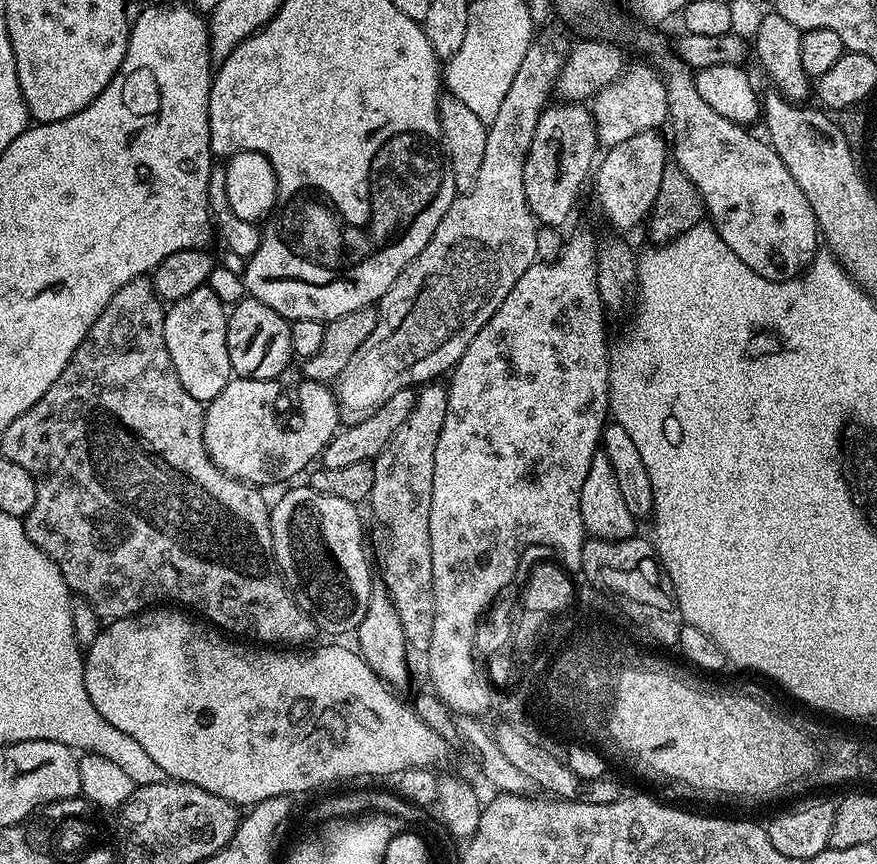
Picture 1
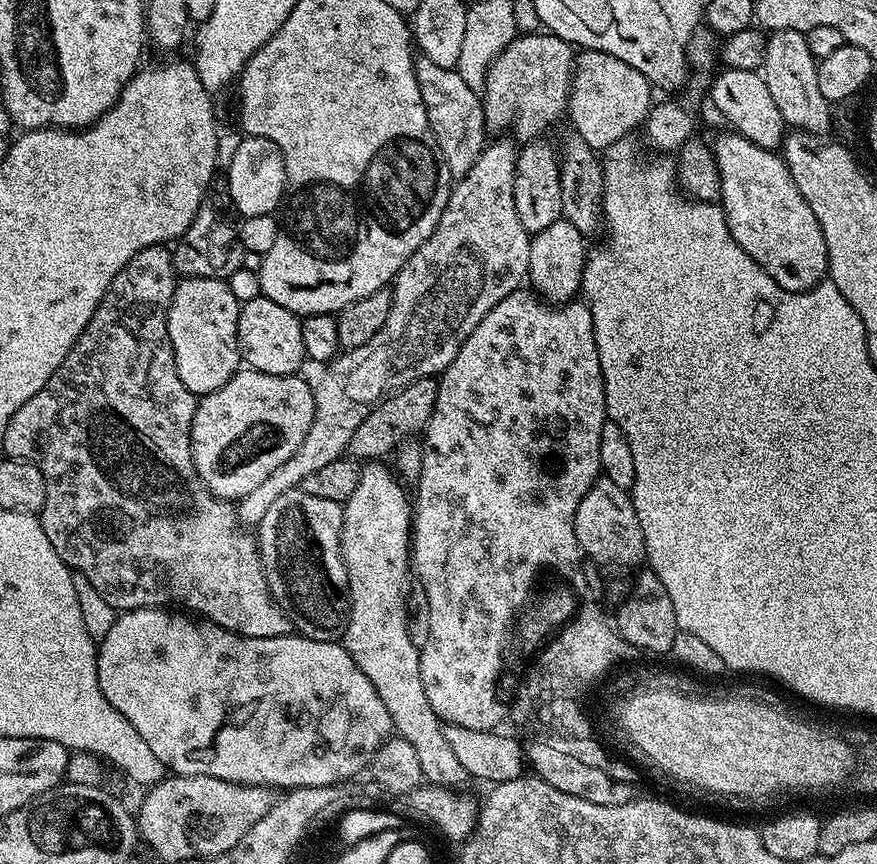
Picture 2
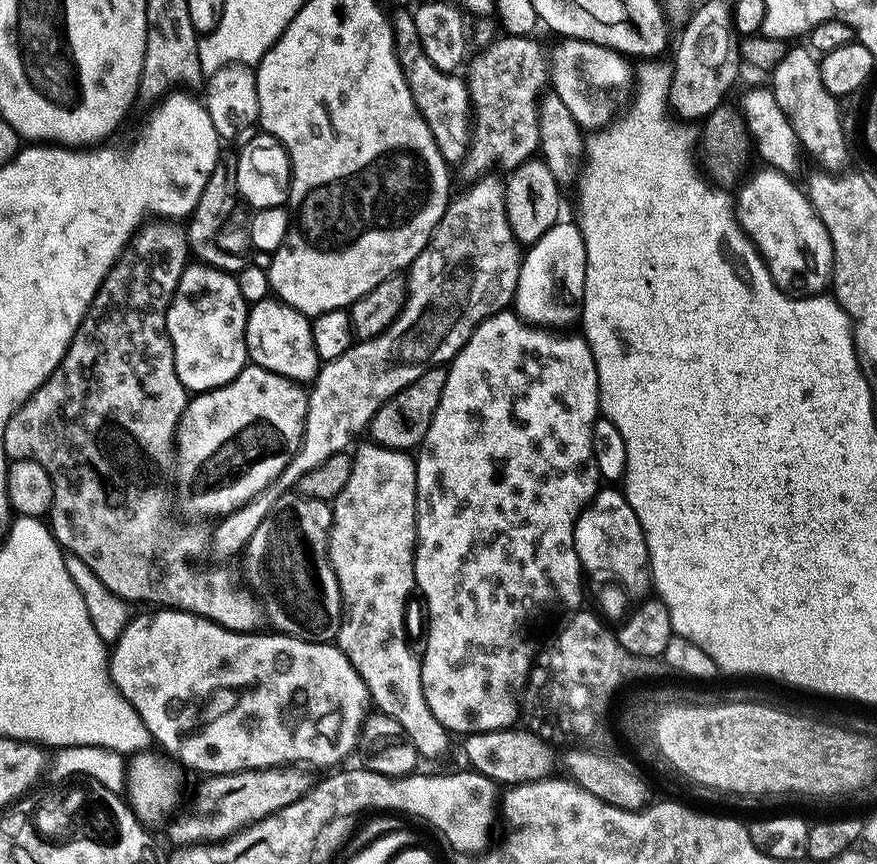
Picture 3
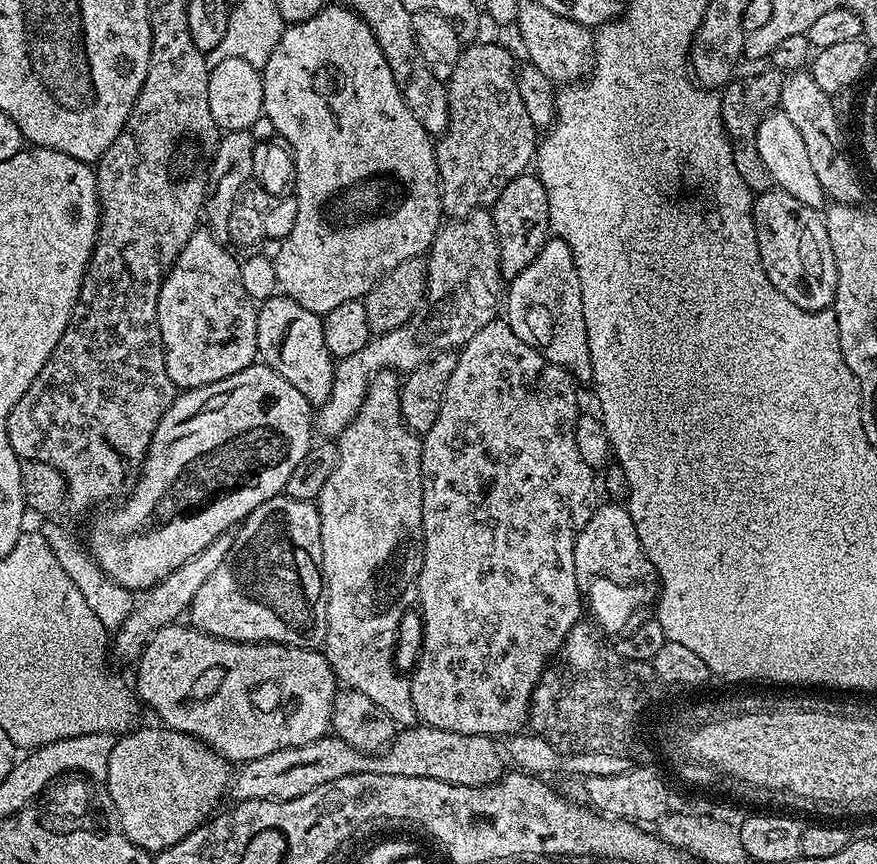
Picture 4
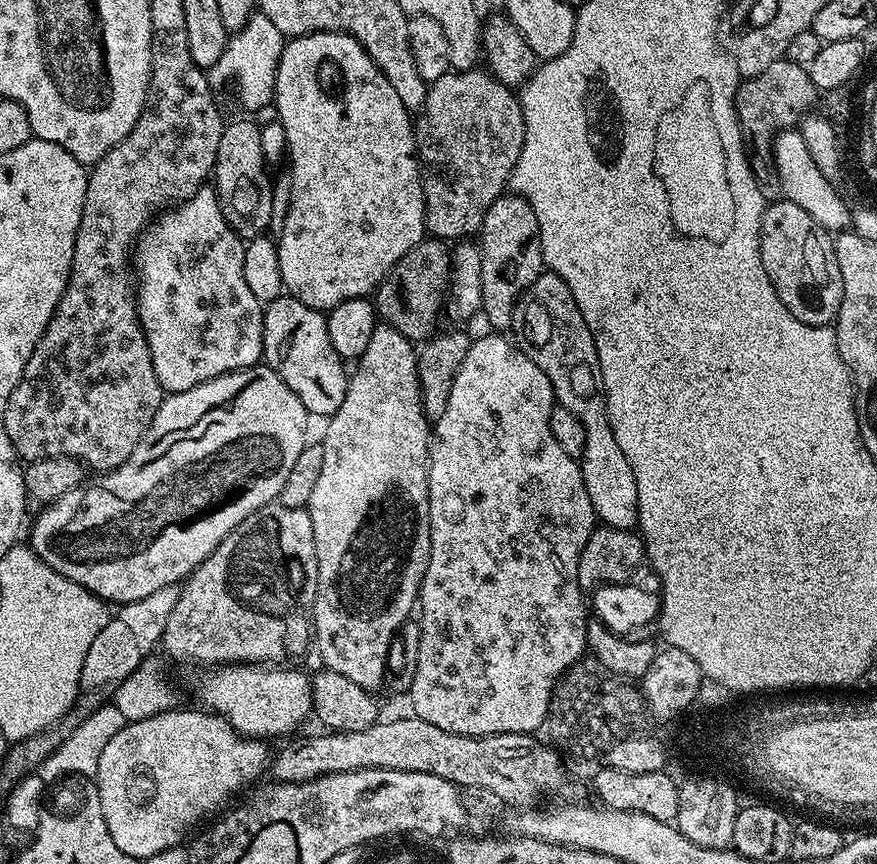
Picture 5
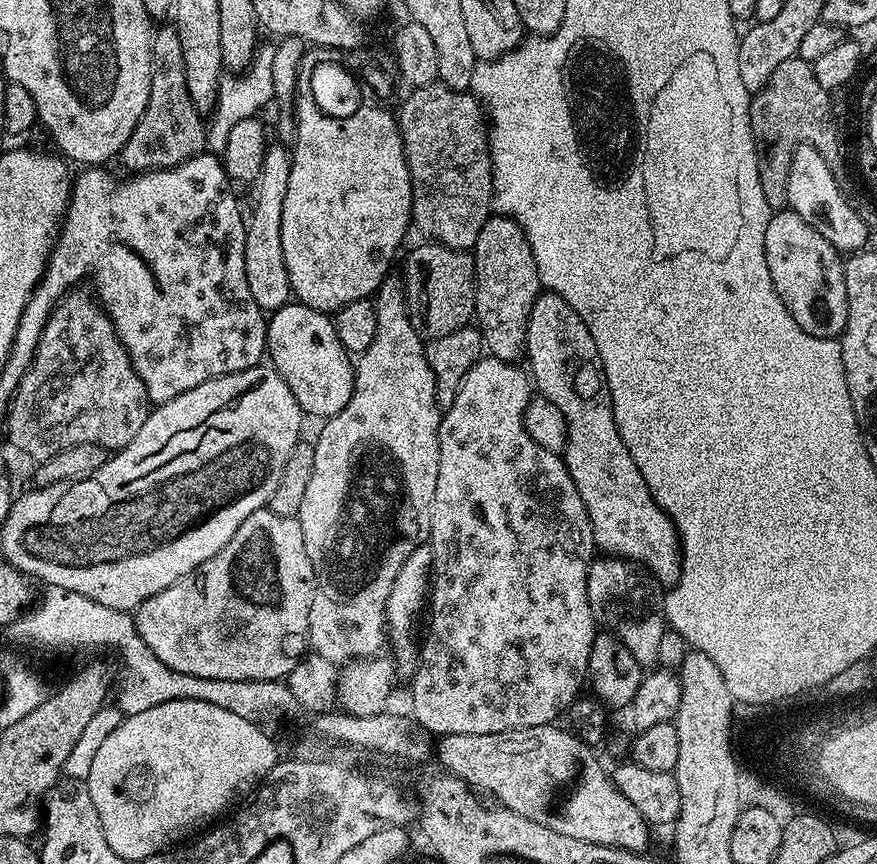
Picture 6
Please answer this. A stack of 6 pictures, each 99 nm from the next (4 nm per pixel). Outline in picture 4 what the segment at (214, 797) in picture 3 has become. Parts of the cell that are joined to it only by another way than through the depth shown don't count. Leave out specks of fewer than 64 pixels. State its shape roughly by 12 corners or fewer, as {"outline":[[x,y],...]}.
{"outline":[[420,722],[383,751],[335,734],[241,763],[233,801],[289,800],[350,774],[481,788],[495,739]]}

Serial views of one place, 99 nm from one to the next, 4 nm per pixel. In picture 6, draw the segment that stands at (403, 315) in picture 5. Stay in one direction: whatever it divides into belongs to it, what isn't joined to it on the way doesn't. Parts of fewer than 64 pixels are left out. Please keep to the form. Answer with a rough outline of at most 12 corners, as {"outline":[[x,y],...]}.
{"outline":[[420,242],[404,260],[408,317],[425,341],[476,315],[471,251]]}

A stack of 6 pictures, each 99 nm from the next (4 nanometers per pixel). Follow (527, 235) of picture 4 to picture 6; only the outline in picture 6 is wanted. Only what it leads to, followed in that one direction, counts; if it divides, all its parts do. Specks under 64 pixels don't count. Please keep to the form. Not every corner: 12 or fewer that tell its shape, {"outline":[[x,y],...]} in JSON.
{"outline":[[508,216],[478,230],[475,323],[487,355],[519,361],[542,291]]}

